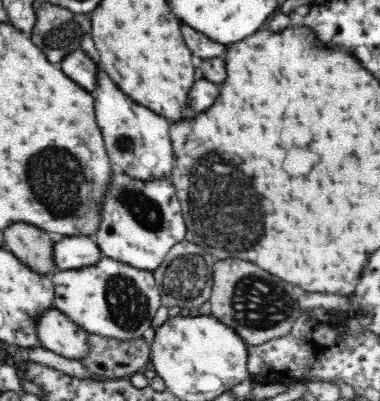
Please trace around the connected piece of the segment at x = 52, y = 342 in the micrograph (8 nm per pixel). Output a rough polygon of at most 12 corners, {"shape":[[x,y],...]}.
{"shape":[[59,309],[43,314],[46,349],[91,362],[89,334]]}

